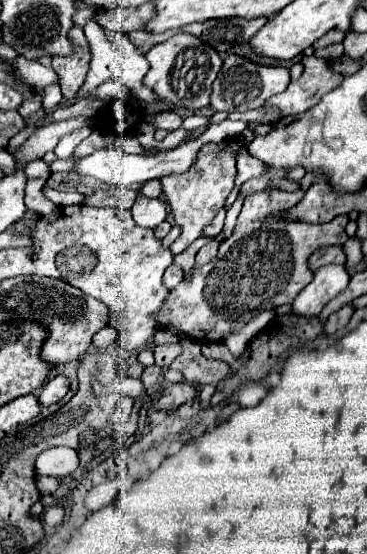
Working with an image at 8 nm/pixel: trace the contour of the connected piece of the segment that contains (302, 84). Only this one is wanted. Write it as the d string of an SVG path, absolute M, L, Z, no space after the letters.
M303 57L303 65L303 75L291 81L283 93L275 95L275 99L269 99L265 103L279 107L283 117L305 113L307 109L315 107L327 91L335 89L343 81L343 75L335 73L329 67L329 61L321 57Z

